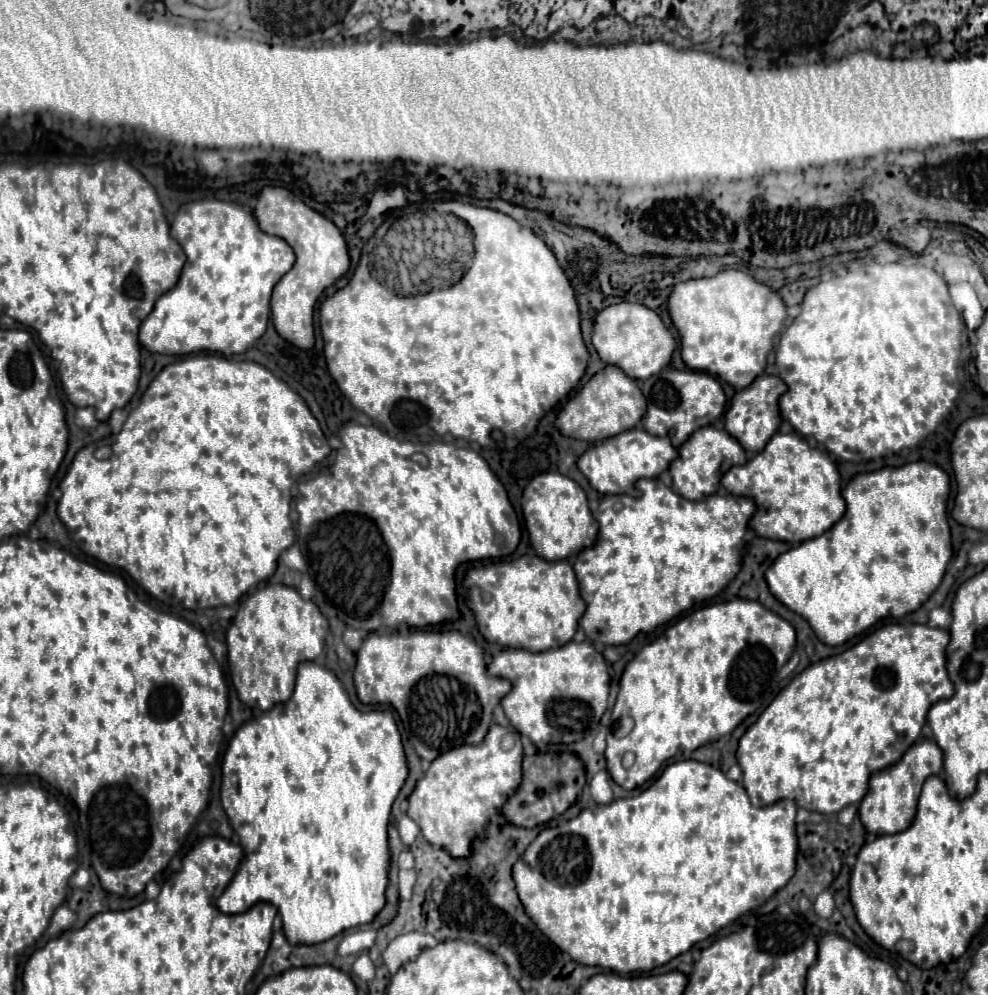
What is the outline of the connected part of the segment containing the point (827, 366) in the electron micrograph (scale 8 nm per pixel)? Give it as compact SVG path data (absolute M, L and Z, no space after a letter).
M873 262L859 270L849 270L845 276L823 280L805 292L799 316L787 326L787 330L781 334L779 344L775 348L775 366L779 370L779 378L787 384L787 392L779 398L781 418L787 420L801 436L813 436L831 454L835 454L843 460L851 460L851 462L859 462L863 458L885 456L887 452L899 452L903 448L913 448L923 438L927 438L943 422L943 418L949 414L949 410L955 406L955 400L961 390L961 384L957 378L961 336L963 336L963 322L961 322L959 312L949 302L947 282L925 266Z

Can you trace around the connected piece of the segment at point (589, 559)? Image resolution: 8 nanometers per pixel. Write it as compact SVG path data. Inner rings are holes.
M649 478L637 480L631 494L605 496L595 512L595 520L599 522L597 540L593 546L583 548L573 562L581 598L587 604L587 610L579 620L585 636L591 642L605 646L627 644L635 634L651 632L681 612L717 596L741 568L743 534L747 532L753 514L755 504L751 498L711 494L703 500L687 500L661 480Z

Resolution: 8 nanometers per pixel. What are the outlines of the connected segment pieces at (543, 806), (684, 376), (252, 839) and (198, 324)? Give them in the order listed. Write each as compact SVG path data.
M539 752L533 756L523 756L521 788L517 788L517 792L509 796L509 800L501 806L501 814L519 828L535 828L563 814L575 802L583 786L585 786L585 768L577 756L569 752L563 754Z
M663 370L649 380L641 380L639 388L647 400L647 412L641 418L643 430L653 436L669 438L675 448L681 446L697 428L713 424L725 410L725 394L721 384L705 372Z
M301 662L297 668L297 682L291 698L285 704L275 704L271 710L263 712L259 718L247 720L229 742L229 748L221 762L221 804L229 816L231 826L239 834L239 844L243 848L243 860L233 876L233 880L227 884L225 892L217 898L217 906L225 914L241 914L249 910L255 902L271 902L279 908L279 914L283 918L283 932L291 944L317 944L333 938L335 934L355 928L361 924L369 924L375 914L385 904L385 888L387 888L387 870L389 870L389 846L387 846L387 824L391 816L391 806L407 778L407 762L405 752L401 746L401 736L397 730L397 724L393 720L393 714L389 710L371 710L361 712L357 710L341 680L331 672L329 668L317 664L317 662Z
M223 200L183 204L171 224L171 236L183 246L187 260L177 284L157 298L151 314L143 320L139 328L139 344L149 352L161 354L219 352L223 356L233 356L251 348L267 328L273 286L295 264L293 248L285 240L261 232L247 210Z

